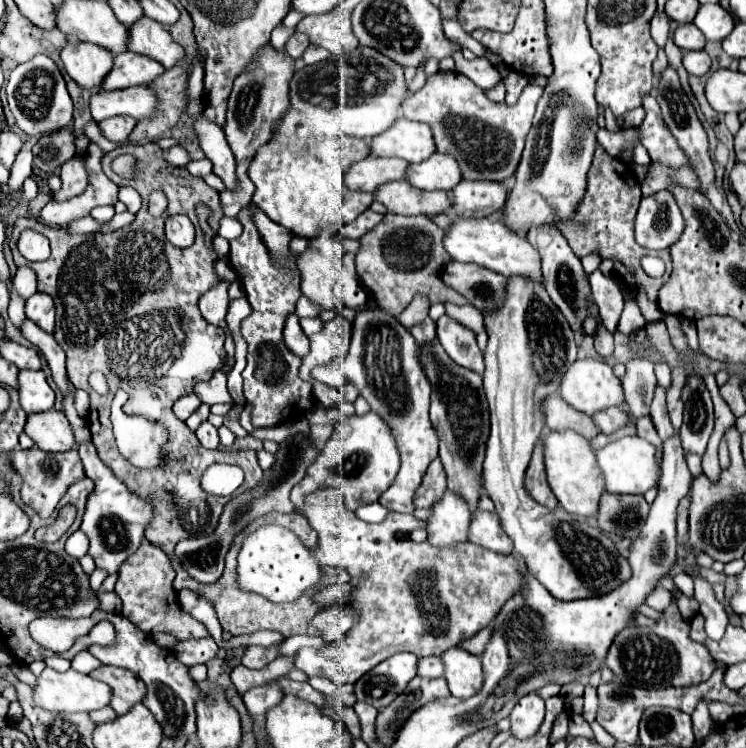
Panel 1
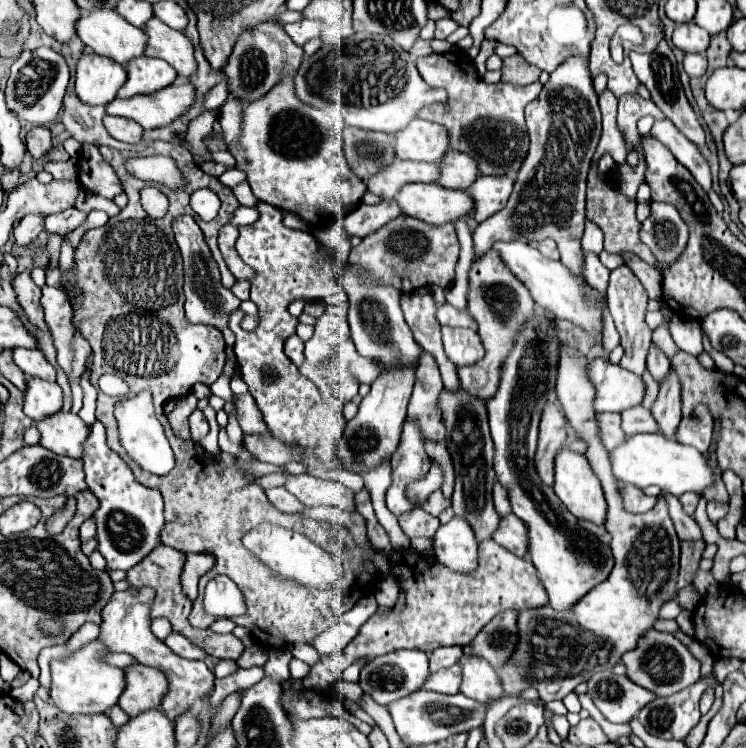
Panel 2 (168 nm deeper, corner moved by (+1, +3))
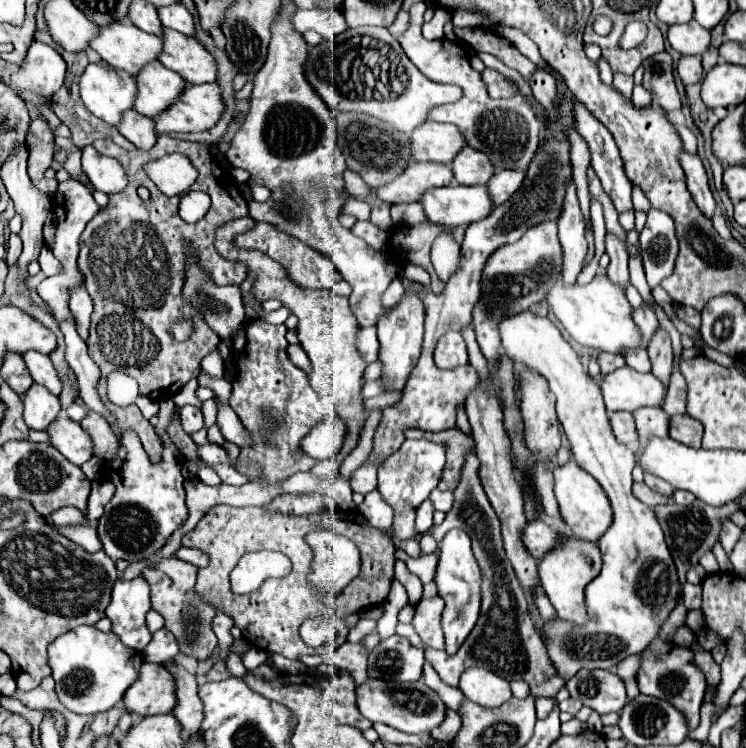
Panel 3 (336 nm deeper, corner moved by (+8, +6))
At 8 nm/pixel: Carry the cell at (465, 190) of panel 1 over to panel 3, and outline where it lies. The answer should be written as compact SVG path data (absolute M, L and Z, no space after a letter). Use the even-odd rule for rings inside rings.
M503 169L498 173L494 173L492 179L486 183L488 195L494 201L494 205L502 205L504 201L508 201L510 195L520 187L522 179L524 179L522 171Z

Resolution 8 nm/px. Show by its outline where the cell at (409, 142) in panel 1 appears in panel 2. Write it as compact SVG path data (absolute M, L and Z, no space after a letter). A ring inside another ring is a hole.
M415 118L403 132L395 134L395 154L403 160L437 164L449 150L449 132L421 118Z

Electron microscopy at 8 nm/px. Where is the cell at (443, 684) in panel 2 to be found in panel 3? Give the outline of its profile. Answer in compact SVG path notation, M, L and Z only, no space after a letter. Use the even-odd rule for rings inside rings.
M470 449L470 453L466 455L466 461L462 465L460 483L454 491L454 505L446 513L444 523L434 525L430 529L430 533L436 541L440 541L444 537L444 533L452 527L464 529L470 535L474 557L482 571L480 617L478 617L478 623L474 625L472 633L466 637L466 641L462 643L462 647L458 649L456 655L444 655L444 651L428 649L426 645L422 645L422 649L426 653L426 659L432 663L432 667L436 669L436 673L440 675L440 679L446 685L456 687L462 671L472 665L478 665L478 667L494 671L496 675L500 675L508 681L512 681L512 679L526 681L530 685L530 695L534 699L554 697L560 691L560 687L564 685L564 681L560 681L560 677L552 669L552 663L548 661L548 655L544 649L544 643L528 615L528 601L526 601L524 589L522 589L520 581L516 579L516 573L514 573L510 561L506 559L506 553L502 547L502 537L500 537L500 521L484 493L484 487L478 477L478 469L480 469L480 459L476 457L476 451Z

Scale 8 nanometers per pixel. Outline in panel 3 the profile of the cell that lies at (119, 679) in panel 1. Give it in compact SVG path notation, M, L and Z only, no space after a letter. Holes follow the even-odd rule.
M142 663L138 679L124 693L124 707L130 713L158 715L170 713L176 705L174 677L164 669L164 665Z

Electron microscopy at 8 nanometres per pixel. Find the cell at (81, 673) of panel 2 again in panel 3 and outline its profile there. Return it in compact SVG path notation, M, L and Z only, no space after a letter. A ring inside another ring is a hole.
M82 625L60 635L48 645L48 665L56 681L56 695L60 703L74 713L94 715L120 703L124 691L138 677L142 653L124 647L112 631L102 633L94 627Z

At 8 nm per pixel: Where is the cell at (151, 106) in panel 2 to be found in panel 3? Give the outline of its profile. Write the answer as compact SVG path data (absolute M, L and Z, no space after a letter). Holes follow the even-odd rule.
M216 83L186 85L180 101L172 109L164 109L160 117L152 117L156 133L170 131L204 131L210 129L224 111L220 89Z

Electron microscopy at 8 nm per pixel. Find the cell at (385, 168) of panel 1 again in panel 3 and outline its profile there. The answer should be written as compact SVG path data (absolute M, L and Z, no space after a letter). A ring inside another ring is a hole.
M410 161L404 173L392 179L388 185L376 189L376 195L384 203L412 203L420 199L420 193L430 187L442 187L452 183L450 165Z

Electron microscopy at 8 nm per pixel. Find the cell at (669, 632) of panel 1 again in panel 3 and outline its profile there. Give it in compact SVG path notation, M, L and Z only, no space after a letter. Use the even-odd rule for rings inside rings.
M656 637L652 641L652 645L648 645L648 649L644 649L642 653L644 653L644 657L640 661L640 671L636 675L640 693L670 701L680 711L684 711L688 727L696 729L698 721L700 721L700 705L702 705L702 699L704 699L706 681L704 681L702 673L698 671L698 667L694 667L692 651Z

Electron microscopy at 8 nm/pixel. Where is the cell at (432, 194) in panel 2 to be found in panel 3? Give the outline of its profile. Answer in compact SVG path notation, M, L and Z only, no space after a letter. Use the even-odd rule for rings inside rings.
M446 185L428 189L422 193L420 203L428 221L444 227L470 225L494 209L494 203L486 193L486 185Z

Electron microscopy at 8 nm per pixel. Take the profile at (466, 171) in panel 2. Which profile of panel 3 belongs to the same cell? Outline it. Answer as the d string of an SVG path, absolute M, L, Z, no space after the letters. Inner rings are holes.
M464 147L450 165L454 181L458 185L484 185L494 173L494 167L490 165L488 157L470 147Z

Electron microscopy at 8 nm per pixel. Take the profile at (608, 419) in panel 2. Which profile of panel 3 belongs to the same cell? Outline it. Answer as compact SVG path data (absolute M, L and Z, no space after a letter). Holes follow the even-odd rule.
M616 411L616 413L610 413L608 417L610 417L610 427L612 427L612 433L614 433L616 441L620 441L622 445L636 443L638 433L636 433L636 425L634 425L632 413Z

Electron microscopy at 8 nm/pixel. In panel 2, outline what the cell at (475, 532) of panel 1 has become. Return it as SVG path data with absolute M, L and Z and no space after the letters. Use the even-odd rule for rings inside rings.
M509 514L509 516L501 518L501 524L499 524L493 540L497 544L501 544L503 548L511 550L513 554L521 556L521 558L525 558L529 554L527 524L523 520L519 520L515 514Z

